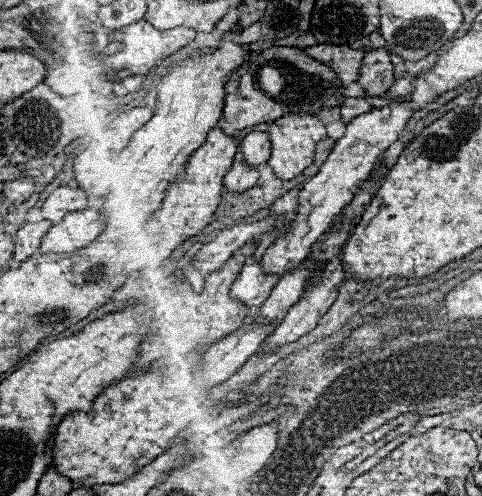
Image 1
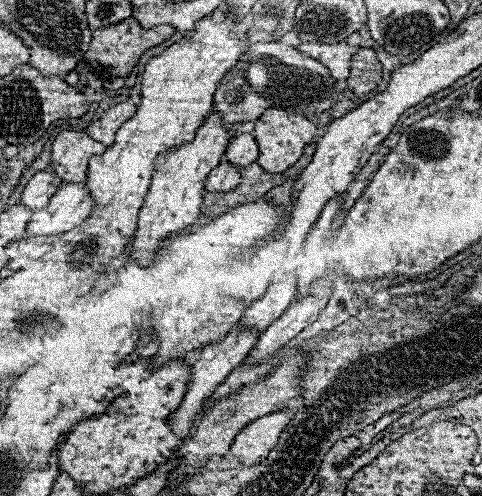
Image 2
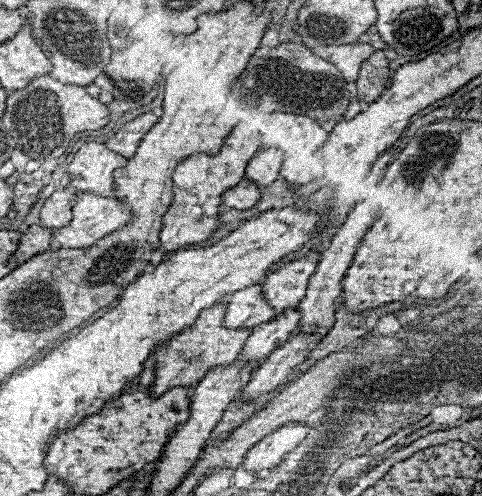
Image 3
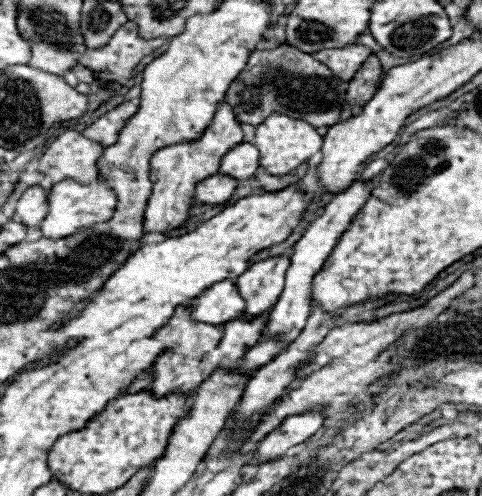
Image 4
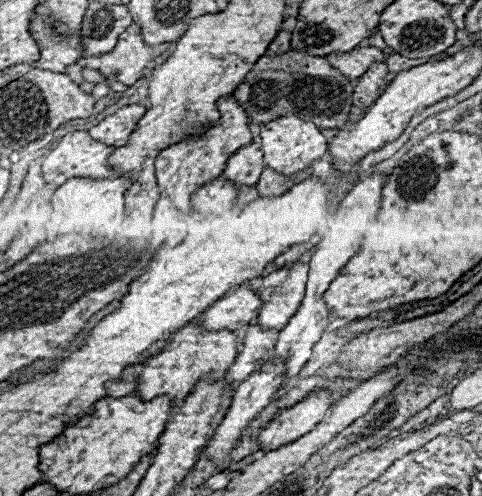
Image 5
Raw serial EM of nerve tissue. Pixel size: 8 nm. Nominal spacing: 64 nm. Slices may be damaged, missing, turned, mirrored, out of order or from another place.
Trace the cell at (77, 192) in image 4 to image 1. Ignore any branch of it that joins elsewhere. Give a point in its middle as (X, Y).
(77, 231)

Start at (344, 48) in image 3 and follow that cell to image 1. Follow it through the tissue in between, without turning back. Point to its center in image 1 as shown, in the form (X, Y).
(346, 61)

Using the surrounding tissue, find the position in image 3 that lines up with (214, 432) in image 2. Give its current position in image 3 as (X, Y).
(222, 451)

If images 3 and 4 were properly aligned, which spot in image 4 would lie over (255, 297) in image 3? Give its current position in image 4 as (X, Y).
(234, 289)

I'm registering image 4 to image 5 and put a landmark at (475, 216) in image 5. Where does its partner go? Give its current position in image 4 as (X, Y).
(469, 211)

